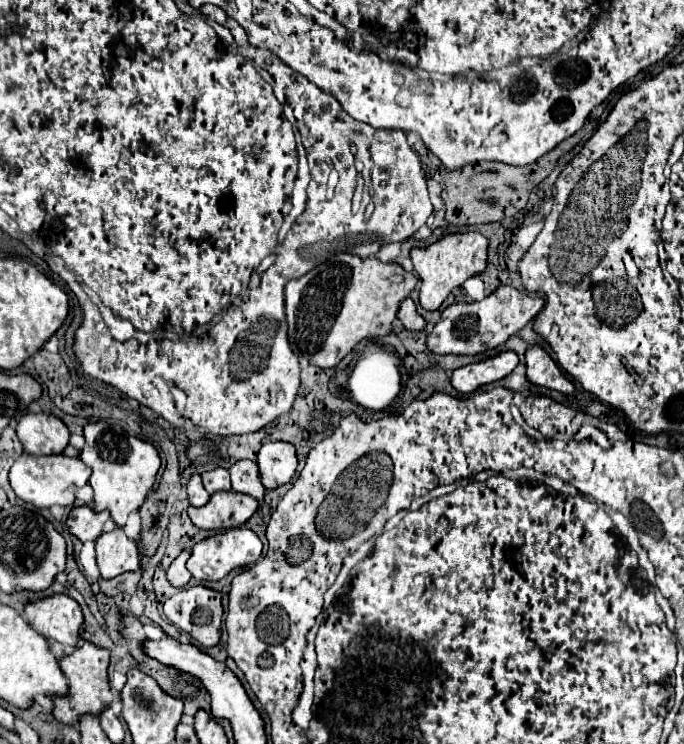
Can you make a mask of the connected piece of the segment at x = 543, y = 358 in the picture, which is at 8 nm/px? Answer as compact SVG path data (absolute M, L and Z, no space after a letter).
M531 346L527 350L525 366L527 366L527 380L533 386L557 390L563 394L571 394L575 390L573 382L561 372L561 368L551 360L551 356L541 346Z

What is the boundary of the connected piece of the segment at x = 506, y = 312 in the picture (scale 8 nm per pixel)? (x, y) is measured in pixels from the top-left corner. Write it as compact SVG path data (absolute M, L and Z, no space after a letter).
M499 286L493 294L483 298L481 302L455 302L447 306L441 314L441 320L427 334L427 350L431 354L459 354L459 356L475 356L487 350L493 350L507 342L507 338L515 336L527 322L531 322L543 308L543 298L527 294L523 290L515 290L511 286Z

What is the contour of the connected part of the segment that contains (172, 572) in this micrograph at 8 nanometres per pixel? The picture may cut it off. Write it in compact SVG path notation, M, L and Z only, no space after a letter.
M183 550L183 554L179 554L179 558L167 568L167 580L169 580L175 588L181 588L181 586L185 586L185 584L191 580L191 574L189 574L187 568L185 568L187 558L189 558L189 550Z

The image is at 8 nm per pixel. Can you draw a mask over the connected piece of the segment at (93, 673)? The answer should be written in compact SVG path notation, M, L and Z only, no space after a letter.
M83 642L81 648L75 648L73 654L63 656L61 660L61 670L69 680L69 692L67 696L53 696L55 710L53 716L69 726L77 726L79 718L85 714L91 714L99 718L99 714L111 706L113 694L109 690L109 680L107 680L107 666L109 666L109 650L99 648L91 642Z

